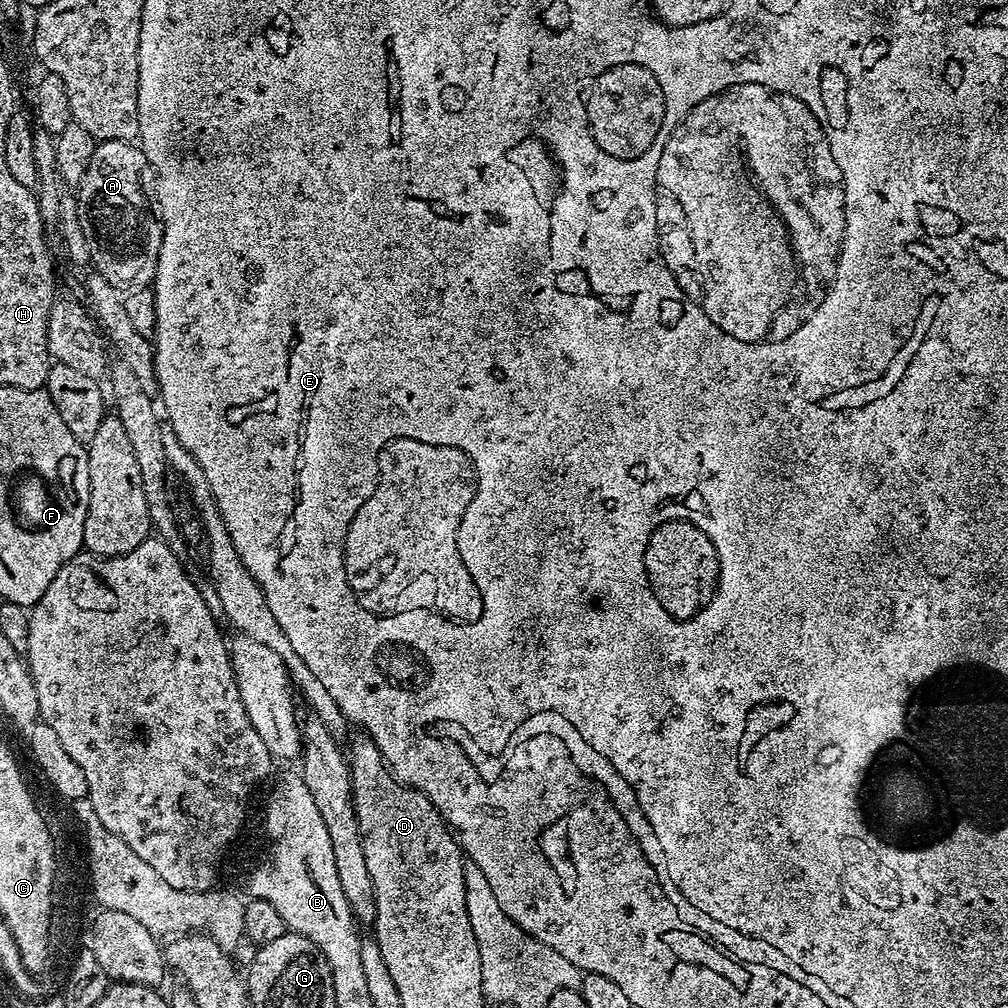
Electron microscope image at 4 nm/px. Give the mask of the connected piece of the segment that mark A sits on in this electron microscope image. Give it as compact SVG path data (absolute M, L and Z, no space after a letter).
M101 140L90 158L90 166L78 186L80 201L80 221L82 234L86 234L86 243L90 245L90 258L95 271L110 282L121 294L127 294L133 288L147 288L158 270L158 254L162 250L164 223L158 218L154 207L153 192L156 187L156 175L140 149L139 143L131 140Z

